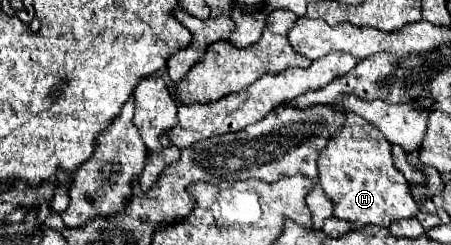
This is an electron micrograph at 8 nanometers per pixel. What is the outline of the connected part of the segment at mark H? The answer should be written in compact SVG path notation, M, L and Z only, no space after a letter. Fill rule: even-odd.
M347 110L347 124L335 134L319 156L319 184L333 202L337 218L349 220L353 228L375 224L389 226L393 220L417 216L417 202L405 176L393 166L391 144L365 118Z

